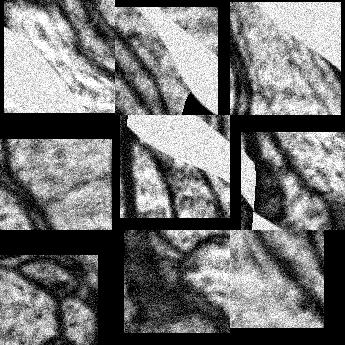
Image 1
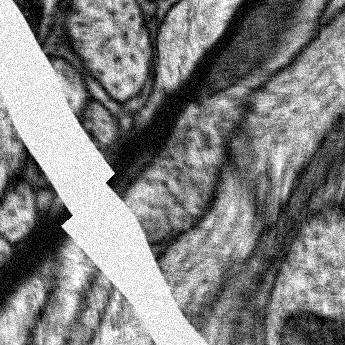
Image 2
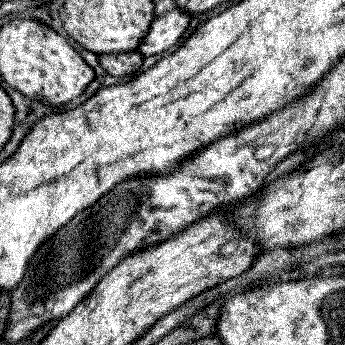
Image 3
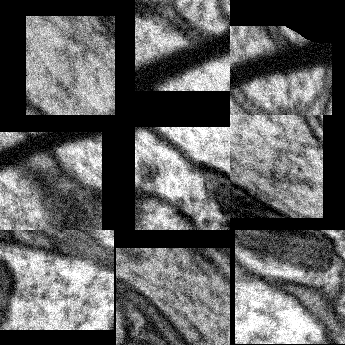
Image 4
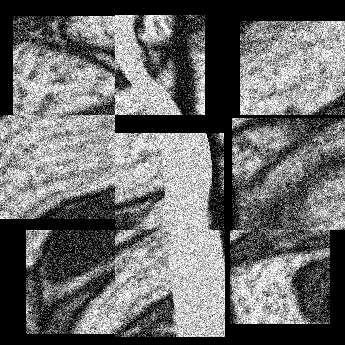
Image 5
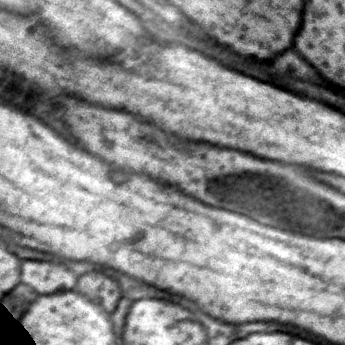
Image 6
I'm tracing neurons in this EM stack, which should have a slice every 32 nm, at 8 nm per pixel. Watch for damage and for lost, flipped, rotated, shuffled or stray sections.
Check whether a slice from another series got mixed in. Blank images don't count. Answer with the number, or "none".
none

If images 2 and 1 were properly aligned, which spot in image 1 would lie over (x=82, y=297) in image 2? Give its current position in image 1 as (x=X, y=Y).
(x=120, y=74)

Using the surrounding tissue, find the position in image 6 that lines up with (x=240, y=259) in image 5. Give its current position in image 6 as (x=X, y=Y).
(x=210, y=38)

